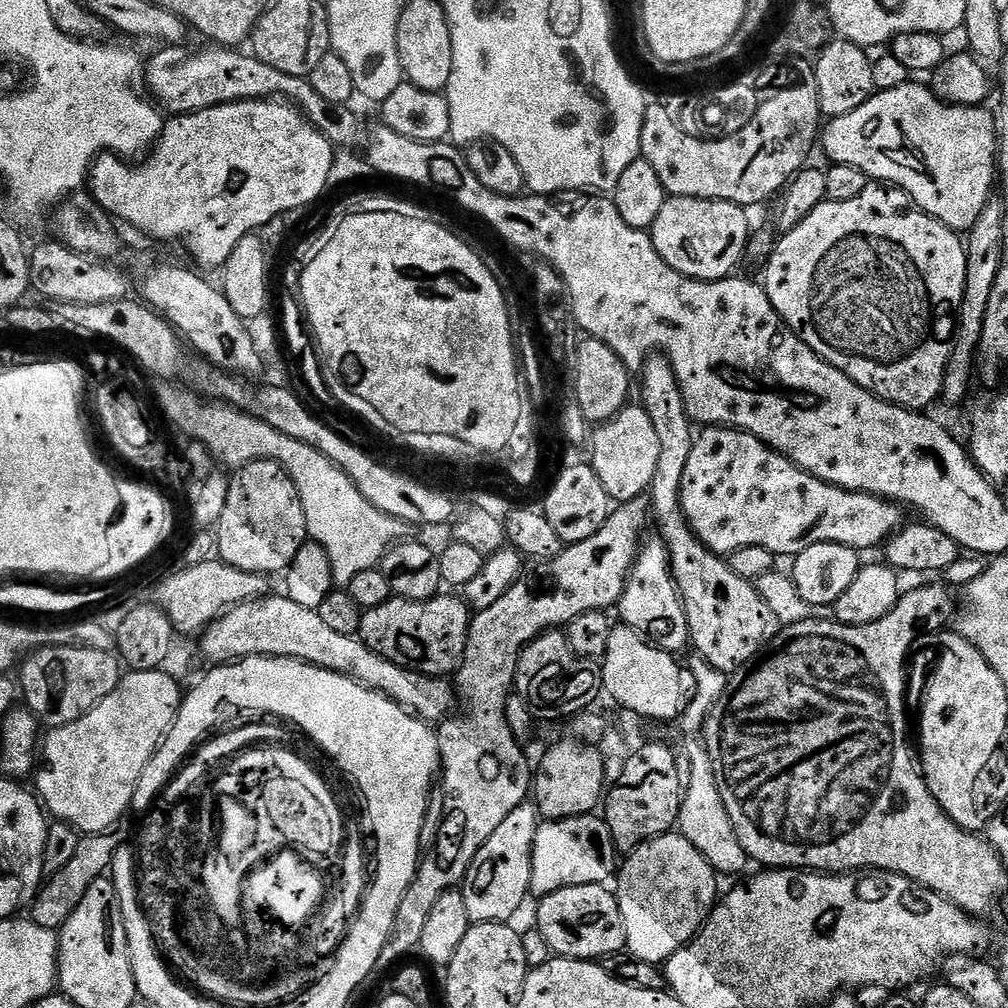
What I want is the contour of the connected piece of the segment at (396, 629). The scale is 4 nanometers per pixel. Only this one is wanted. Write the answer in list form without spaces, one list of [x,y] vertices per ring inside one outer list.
[[[437,594],[430,600],[402,600],[393,598],[387,600],[382,606],[370,608],[365,611],[360,627],[358,639],[374,654],[382,654],[390,662],[394,662],[403,668],[409,668],[415,672],[421,672],[427,676],[451,677],[459,668],[464,651],[466,650],[466,638],[468,637],[468,626],[470,623],[470,609],[463,599],[456,594],[444,596]]]

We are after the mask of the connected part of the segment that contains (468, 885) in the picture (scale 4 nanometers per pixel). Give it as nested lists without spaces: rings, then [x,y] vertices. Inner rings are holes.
[[[525,802],[519,804],[517,808],[502,821],[502,826],[498,826],[498,830],[494,830],[494,834],[490,834],[490,838],[486,838],[486,846],[482,846],[482,850],[478,850],[478,854],[474,854],[474,862],[470,862],[470,870],[464,876],[462,891],[466,898],[466,914],[470,914],[473,924],[502,924],[511,921],[512,915],[519,910],[524,904],[524,899],[529,899],[532,887],[530,886],[530,870],[532,869],[532,855],[534,854],[534,834],[540,829],[542,817],[536,810],[535,803]]]

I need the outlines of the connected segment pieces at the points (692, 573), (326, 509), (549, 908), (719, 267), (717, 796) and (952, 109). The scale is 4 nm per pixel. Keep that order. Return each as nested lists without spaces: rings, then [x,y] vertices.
[[[653,354],[648,357],[648,361],[644,363],[642,369],[644,375],[644,389],[641,390],[640,396],[642,399],[642,406],[646,410],[646,414],[650,414],[650,422],[654,422],[654,430],[658,434],[658,467],[654,469],[654,482],[650,489],[650,512],[654,517],[654,524],[656,520],[656,528],[658,531],[659,539],[664,542],[664,549],[668,551],[668,567],[672,570],[672,579],[676,582],[676,588],[680,591],[680,601],[684,603],[686,610],[686,622],[688,623],[688,639],[691,647],[694,649],[695,655],[701,656],[706,662],[710,662],[710,666],[714,666],[718,671],[725,674],[735,674],[739,668],[744,667],[745,664],[750,663],[754,657],[760,655],[764,651],[769,640],[776,635],[778,631],[778,621],[775,614],[770,610],[770,606],[760,596],[760,589],[755,583],[746,578],[738,578],[738,574],[734,574],[734,570],[728,565],[727,559],[723,556],[718,556],[716,553],[710,551],[704,543],[699,540],[694,534],[694,530],[688,525],[686,514],[682,510],[682,474],[686,474],[686,462],[690,462],[690,450],[692,449],[692,442],[694,439],[693,421],[688,419],[688,411],[686,410],[686,402],[684,395],[680,389],[678,378],[674,374],[674,366],[662,354]]]
[[[173,394],[167,400],[182,427],[206,446],[221,465],[239,466],[249,464],[251,460],[273,460],[284,467],[302,498],[309,537],[329,556],[334,585],[347,586],[355,576],[362,574],[362,570],[377,567],[384,553],[405,535],[404,521],[378,510],[365,498],[362,490],[358,490],[356,483],[334,466],[326,454],[318,454],[314,446],[306,446],[306,442],[298,442],[298,438],[286,438],[286,434],[274,430],[274,426],[266,426],[266,422],[255,420],[239,408],[212,398],[197,402],[192,396]]]
[[[587,884],[586,886],[570,886],[558,890],[549,896],[539,897],[536,908],[534,927],[546,938],[550,950],[557,957],[566,960],[603,961],[605,956],[618,956],[626,948],[626,926],[622,922],[622,910],[616,901],[616,893],[611,887],[603,884]]]
[[[668,196],[650,235],[658,254],[674,270],[691,280],[723,280],[731,277],[736,263],[748,251],[748,216],[739,204],[725,200],[699,200],[689,196]]]
[[[696,739],[689,742],[686,753],[690,758],[691,783],[682,792],[679,835],[685,836],[718,874],[724,875],[725,872],[728,876],[736,876],[739,872],[747,873],[750,861],[746,850],[742,850],[742,842],[738,842],[738,834],[730,822],[730,814],[726,814],[726,802],[722,802],[722,794],[718,790],[716,776],[712,773],[712,759],[707,748]]]
[[[909,82],[902,86],[894,86],[894,90],[876,92],[866,103],[858,106],[858,110],[850,110],[850,114],[831,117],[822,128],[822,148],[824,144],[824,152],[829,156],[829,161],[832,164],[854,166],[866,173],[873,181],[895,186],[899,191],[908,195],[909,201],[919,211],[925,212],[927,216],[933,216],[935,220],[942,222],[957,234],[966,234],[974,226],[974,222],[978,222],[978,214],[982,214],[982,210],[988,204],[988,201],[993,199],[994,185],[998,180],[998,129],[996,116],[993,113],[988,113],[986,109],[987,107],[984,106],[971,108],[970,106],[947,104],[944,100],[940,100],[934,95],[927,83],[915,84],[915,82]]]

